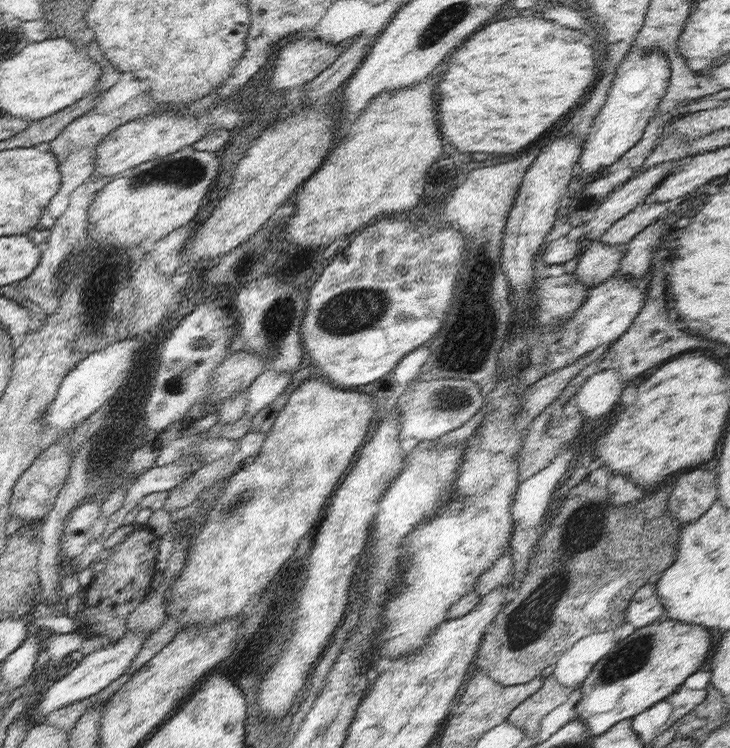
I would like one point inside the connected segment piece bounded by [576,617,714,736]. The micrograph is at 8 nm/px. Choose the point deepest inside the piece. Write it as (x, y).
(646, 666)

